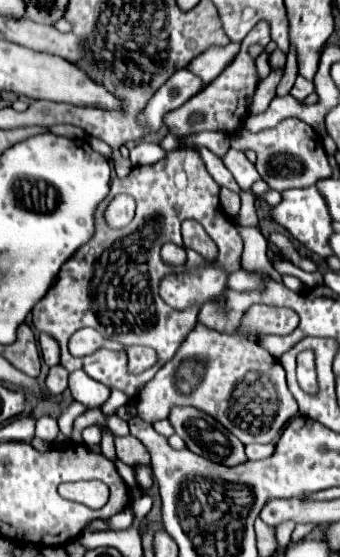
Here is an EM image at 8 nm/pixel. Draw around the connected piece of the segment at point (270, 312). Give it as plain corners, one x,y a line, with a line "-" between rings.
252,305
232,335
198,323
180,343
176,355
140,391
138,417
154,423
166,419
172,405
192,405
218,419
236,437
240,433
278,433
298,413
298,403
286,387
282,365
260,345
260,337
292,333
298,321
292,309

